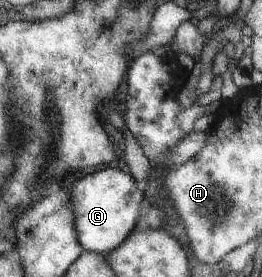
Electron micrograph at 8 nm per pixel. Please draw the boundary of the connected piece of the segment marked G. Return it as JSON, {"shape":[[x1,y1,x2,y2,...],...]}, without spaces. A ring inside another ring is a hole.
{"shape":[[104,167,74,181,68,191,75,232,84,251,106,255,127,239,140,215,142,201,142,195,134,187,132,177,128,173]]}

